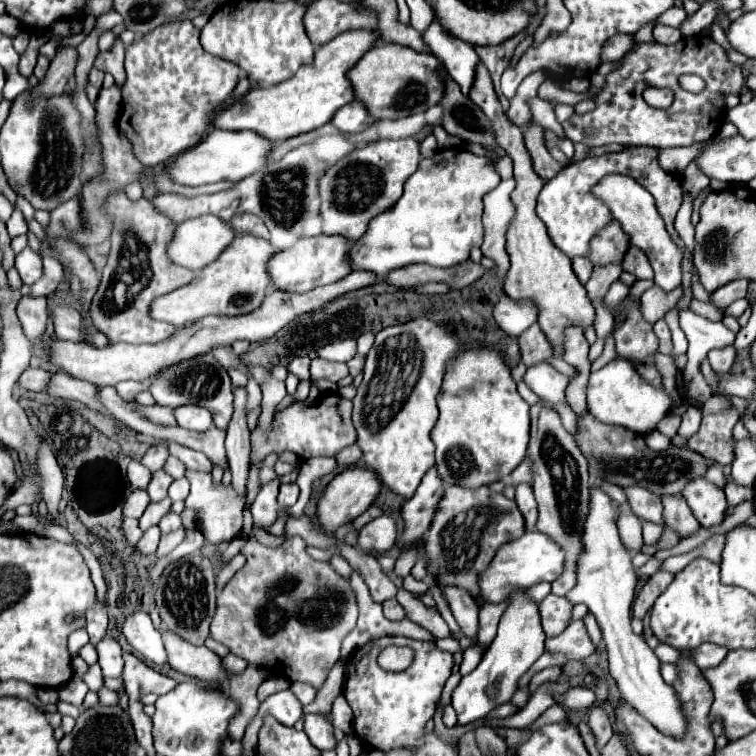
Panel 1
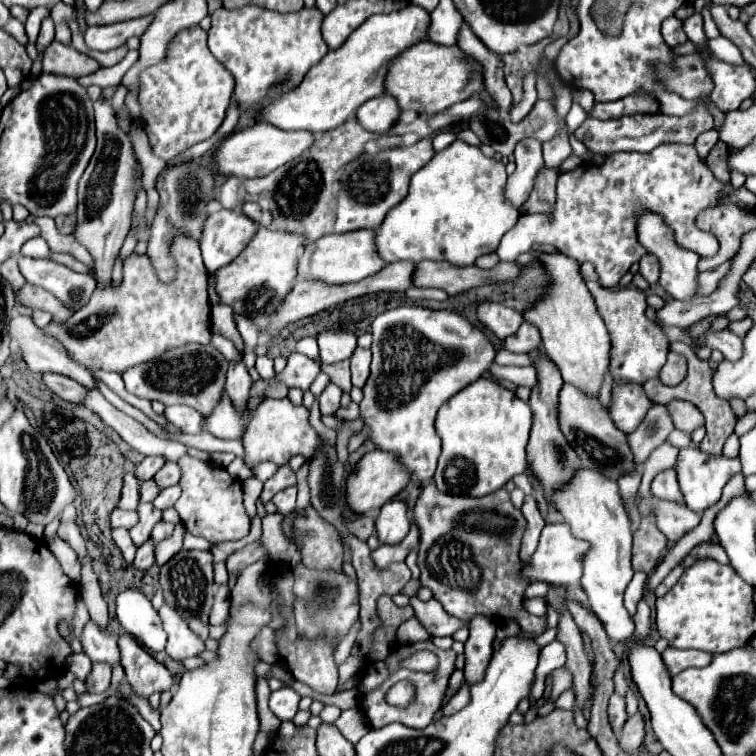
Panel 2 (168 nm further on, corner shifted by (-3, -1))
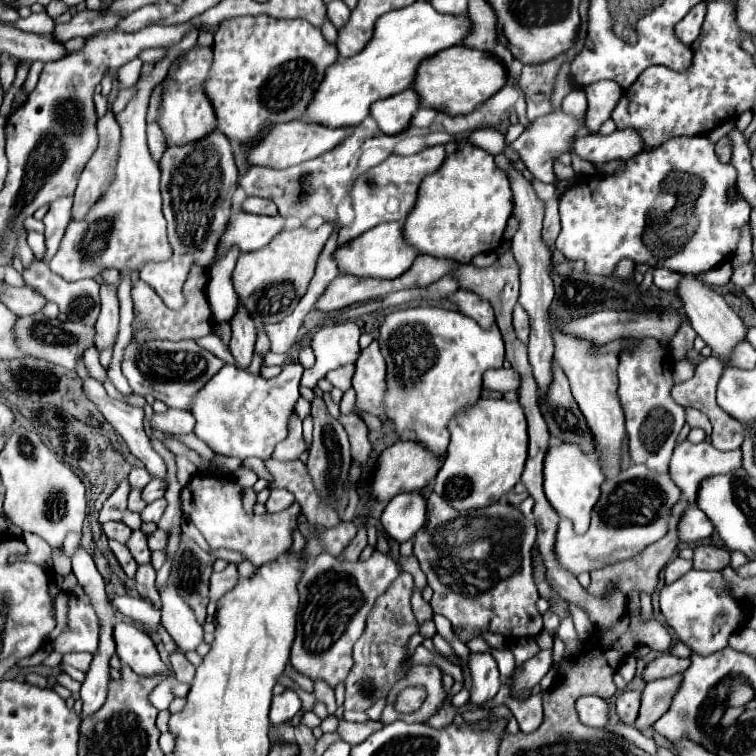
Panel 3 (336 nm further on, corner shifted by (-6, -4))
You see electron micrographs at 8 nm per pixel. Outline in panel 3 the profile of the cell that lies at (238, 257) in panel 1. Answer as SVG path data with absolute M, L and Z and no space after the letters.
M323 223L317 229L285 229L267 247L239 257L237 267L233 271L233 285L241 303L247 307L249 315L257 323L277 323L295 309L295 303L299 303L299 299L307 291L311 275L315 273L319 253L323 251L333 229L333 223Z

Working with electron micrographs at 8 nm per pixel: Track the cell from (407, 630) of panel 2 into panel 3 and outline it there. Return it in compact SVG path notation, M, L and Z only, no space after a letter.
M415 589L415 591L413 591L411 605L413 605L413 613L415 613L415 617L417 617L417 621L419 621L419 623L423 623L423 621L427 621L427 619L431 619L431 617L433 617L431 605L421 597L421 591L419 591L419 589Z

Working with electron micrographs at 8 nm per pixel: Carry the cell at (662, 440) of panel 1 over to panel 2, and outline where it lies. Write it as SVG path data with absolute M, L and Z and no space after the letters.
M674 430L674 432L668 436L666 442L672 444L672 446L676 446L676 448L686 448L686 446L690 444L690 434L686 434L686 432L682 432L682 430Z

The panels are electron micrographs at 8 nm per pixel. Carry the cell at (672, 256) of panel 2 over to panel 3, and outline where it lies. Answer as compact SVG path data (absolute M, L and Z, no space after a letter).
M691 275L683 277L677 293L679 293L679 297L685 305L685 313L691 321L693 329L697 331L697 335L707 343L707 347L713 351L713 355L717 355L719 359L723 359L729 365L731 359L733 359L735 345L745 341L745 333L747 333L747 327L743 325L739 315L725 303L725 299L717 291L713 291L709 285L697 281Z

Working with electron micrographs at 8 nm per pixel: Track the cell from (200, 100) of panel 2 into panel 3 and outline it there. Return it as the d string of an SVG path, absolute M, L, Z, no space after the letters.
M193 47L187 51L181 67L169 81L165 93L163 93L163 103L161 103L161 113L159 113L159 127L163 129L167 137L167 145L185 145L191 141L199 141L211 131L215 131L215 111L203 91L203 79L207 75L207 69L213 63L213 51L203 49L203 47Z

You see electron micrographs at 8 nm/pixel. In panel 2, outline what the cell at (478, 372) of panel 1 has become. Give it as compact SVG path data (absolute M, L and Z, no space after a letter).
M478 378L446 404L436 416L442 454L434 474L438 490L456 496L486 496L502 488L516 474L526 472L526 444L532 428L532 408L512 390L494 380Z

